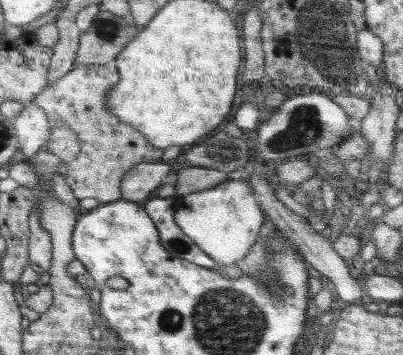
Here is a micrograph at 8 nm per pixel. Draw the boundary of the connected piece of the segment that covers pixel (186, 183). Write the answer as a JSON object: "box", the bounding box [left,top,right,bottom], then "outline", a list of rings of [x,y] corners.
{"box":[175,166,233,197],"outline":[[[189,166],[179,170],[178,180],[175,184],[176,194],[183,197],[193,192],[210,188],[212,185],[216,186],[233,176],[214,169]]]}

